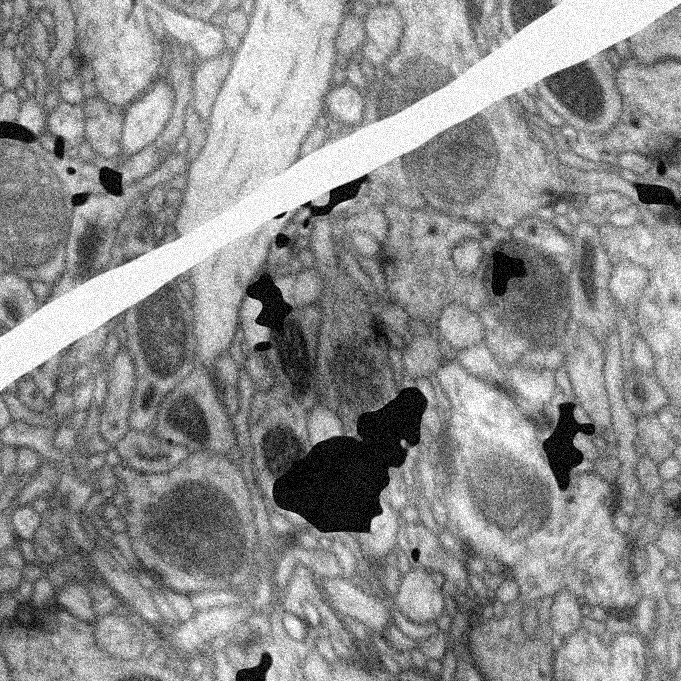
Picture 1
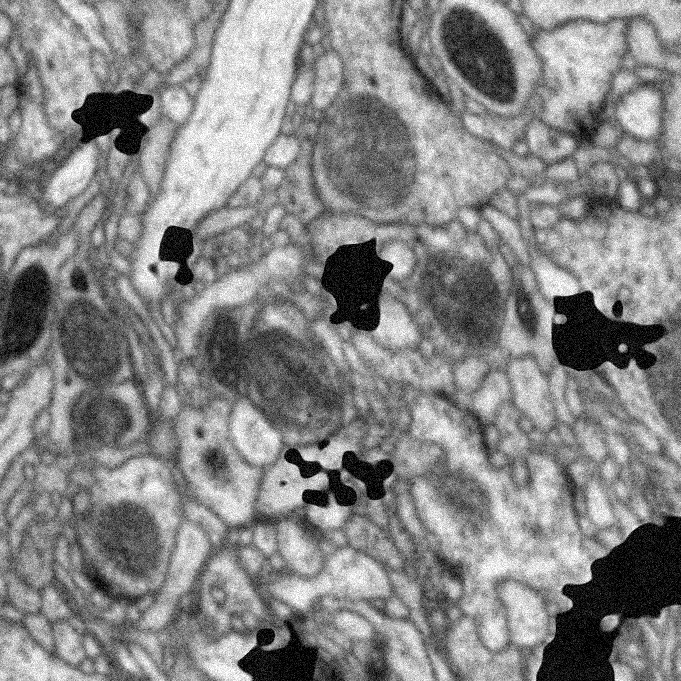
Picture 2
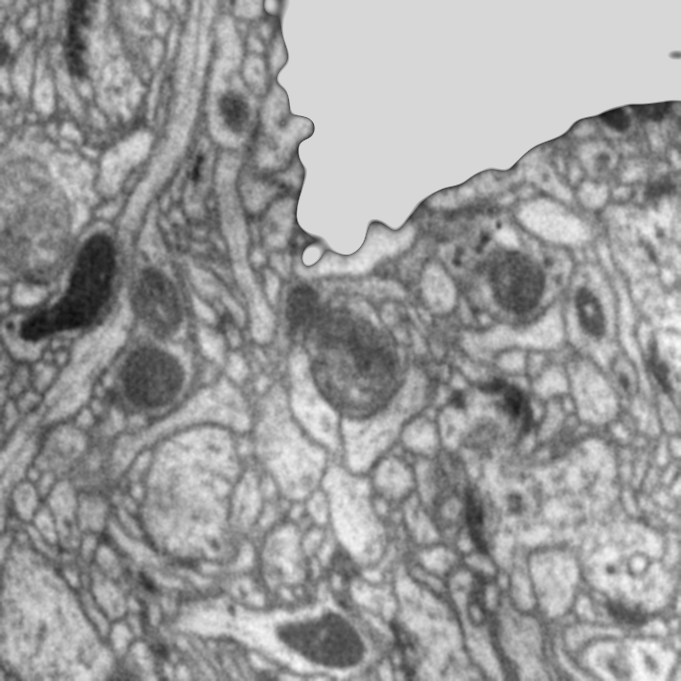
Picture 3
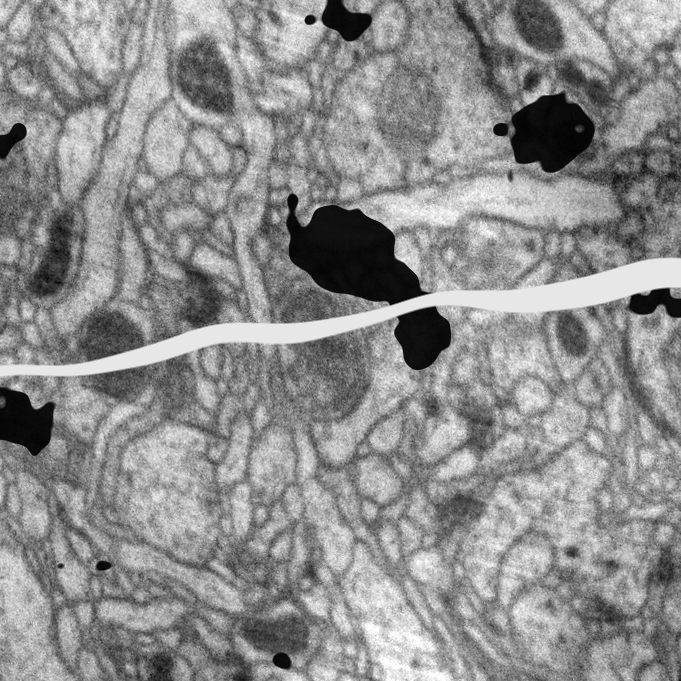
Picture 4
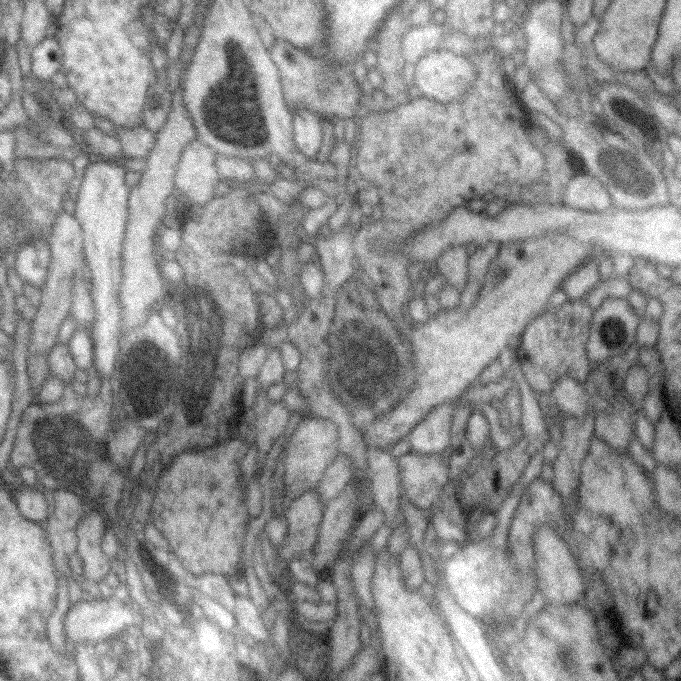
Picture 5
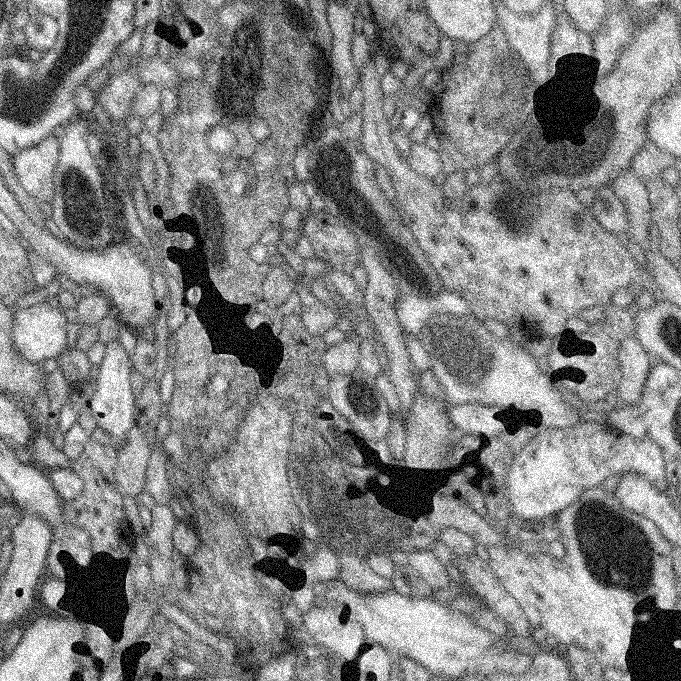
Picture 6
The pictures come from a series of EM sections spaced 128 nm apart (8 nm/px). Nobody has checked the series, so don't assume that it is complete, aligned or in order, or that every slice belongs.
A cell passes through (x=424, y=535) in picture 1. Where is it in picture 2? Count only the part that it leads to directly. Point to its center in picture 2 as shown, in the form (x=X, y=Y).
(x=364, y=537)

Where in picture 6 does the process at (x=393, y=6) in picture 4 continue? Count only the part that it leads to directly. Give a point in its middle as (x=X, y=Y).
(x=457, y=0)

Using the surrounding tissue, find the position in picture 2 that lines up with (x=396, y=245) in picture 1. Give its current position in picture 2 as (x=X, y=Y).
(x=319, y=249)

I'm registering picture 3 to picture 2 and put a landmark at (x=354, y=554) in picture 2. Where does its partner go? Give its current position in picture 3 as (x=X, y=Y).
(x=401, y=529)

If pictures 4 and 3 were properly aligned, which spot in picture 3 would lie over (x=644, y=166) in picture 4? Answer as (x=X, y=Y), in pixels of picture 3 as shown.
(x=672, y=187)

